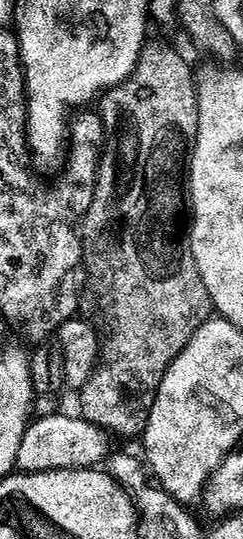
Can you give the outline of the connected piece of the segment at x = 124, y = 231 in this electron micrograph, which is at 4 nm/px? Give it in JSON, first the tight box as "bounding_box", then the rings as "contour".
{"bounding_box":[78,43,212,437],"contour":[[[144,43],[135,62],[135,68],[119,84],[112,85],[98,97],[97,111],[103,123],[103,147],[99,154],[99,169],[95,175],[95,189],[93,198],[89,202],[86,212],[81,217],[81,243],[83,246],[83,266],[85,273],[85,291],[81,296],[81,312],[91,321],[99,336],[99,358],[95,368],[89,374],[85,386],[78,389],[79,408],[82,419],[93,422],[99,428],[105,429],[108,434],[119,436],[138,437],[147,422],[147,415],[153,406],[155,388],[161,382],[169,362],[181,354],[185,342],[193,338],[197,326],[201,326],[212,315],[211,299],[205,290],[205,282],[201,282],[195,259],[191,253],[189,232],[185,224],[179,221],[179,208],[183,208],[183,200],[179,200],[179,164],[183,164],[183,148],[187,148],[187,140],[195,140],[197,135],[197,80],[191,77],[192,65],[179,64],[175,60],[174,47],[166,48],[163,44]]]}

